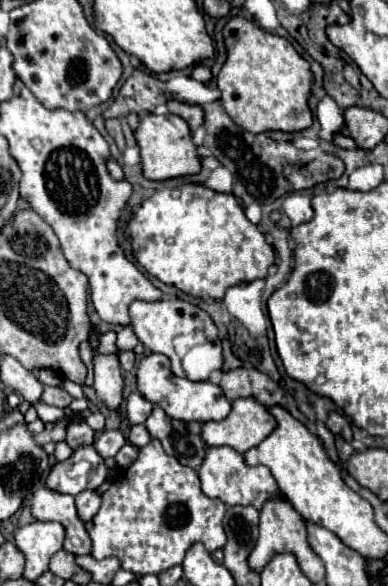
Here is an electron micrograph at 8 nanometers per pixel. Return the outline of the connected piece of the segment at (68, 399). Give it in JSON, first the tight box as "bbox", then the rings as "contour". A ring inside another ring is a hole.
{"bbox":[41,386,73,408],"contour":[[[47,386],[43,390],[43,398],[41,398],[45,404],[51,404],[51,406],[59,406],[59,408],[67,408],[71,402],[73,402],[73,396],[63,388],[63,386]]]}

